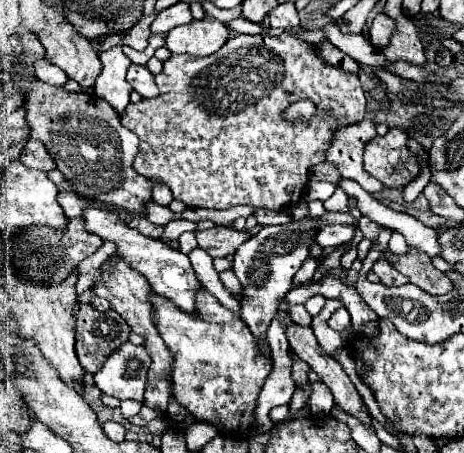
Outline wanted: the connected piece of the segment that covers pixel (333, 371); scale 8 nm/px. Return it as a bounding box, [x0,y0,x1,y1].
[286,322,370,424]

